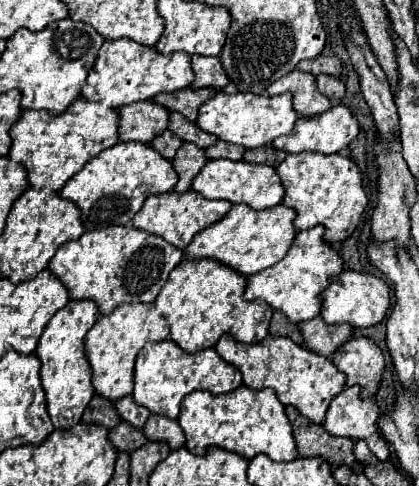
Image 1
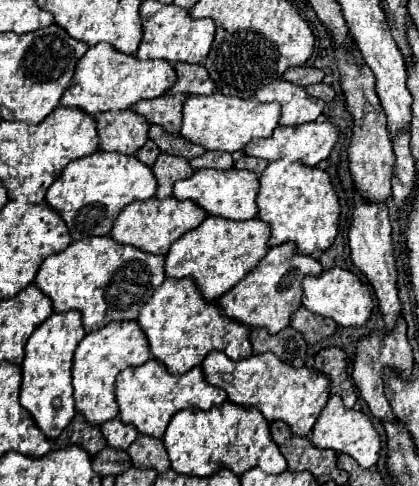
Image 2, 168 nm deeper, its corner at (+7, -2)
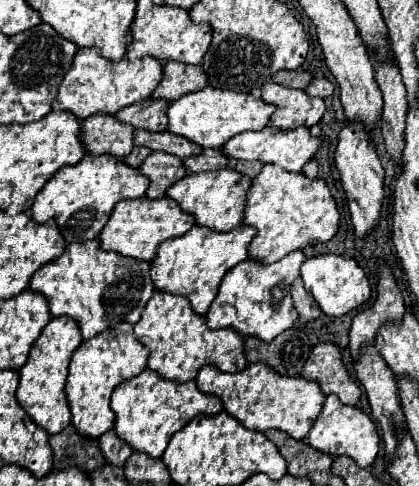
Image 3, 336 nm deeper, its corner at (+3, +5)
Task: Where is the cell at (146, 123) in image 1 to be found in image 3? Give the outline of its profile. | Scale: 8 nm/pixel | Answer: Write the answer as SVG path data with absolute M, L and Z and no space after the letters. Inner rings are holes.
M114 115L88 117L80 125L80 141L90 155L112 155L114 159L124 159L134 143L134 129L120 125Z

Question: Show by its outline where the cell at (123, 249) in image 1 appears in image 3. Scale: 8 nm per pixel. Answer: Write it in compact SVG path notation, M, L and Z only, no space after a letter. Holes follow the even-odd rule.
M96 239L72 243L52 265L44 265L44 269L34 273L28 289L46 297L52 317L72 317L78 321L82 337L92 339L118 323L134 325L140 321L148 299L154 295L148 265L102 251Z

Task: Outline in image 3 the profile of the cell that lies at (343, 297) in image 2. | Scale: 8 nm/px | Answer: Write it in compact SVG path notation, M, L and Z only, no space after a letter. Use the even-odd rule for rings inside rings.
M334 253L310 257L300 267L300 275L304 281L304 289L314 295L322 313L326 313L330 317L342 317L350 311L362 307L370 299L370 281L354 259L334 255Z

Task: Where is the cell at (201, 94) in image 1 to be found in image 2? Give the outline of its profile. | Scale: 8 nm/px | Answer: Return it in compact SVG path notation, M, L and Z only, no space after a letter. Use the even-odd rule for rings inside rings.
M164 94L154 100L140 100L132 110L142 114L150 124L160 124L166 132L180 132L182 126L182 106L184 106L184 94L182 96L170 96Z

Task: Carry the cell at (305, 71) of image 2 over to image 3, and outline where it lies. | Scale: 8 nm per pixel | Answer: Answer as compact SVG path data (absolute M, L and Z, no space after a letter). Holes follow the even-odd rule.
M302 69L292 71L292 73L280 71L280 73L274 73L272 81L278 83L278 85L284 85L284 87L292 87L292 89L302 89L304 91L306 85L312 81L312 75L308 71L302 71Z

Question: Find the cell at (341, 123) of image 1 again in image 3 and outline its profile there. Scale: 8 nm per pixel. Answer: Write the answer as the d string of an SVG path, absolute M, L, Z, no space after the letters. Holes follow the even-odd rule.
M270 125L260 129L260 131L246 131L240 133L232 139L228 139L222 145L222 153L226 157L234 157L234 159L246 159L246 161L262 161L262 163L272 163L278 165L286 171L292 173L300 173L300 169L314 157L314 153L320 147L320 139L310 135L310 129L298 127L294 131L280 131L280 129L272 129Z

